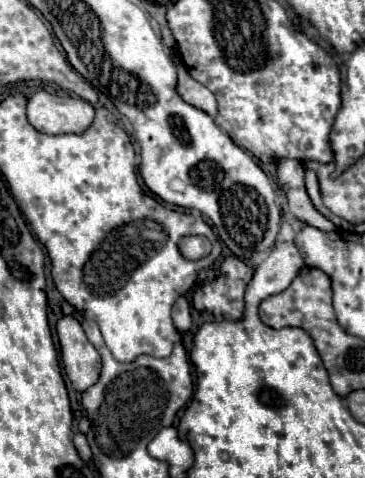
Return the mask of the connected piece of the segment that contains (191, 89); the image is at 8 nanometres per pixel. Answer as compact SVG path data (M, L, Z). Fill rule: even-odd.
M179 64L179 94L185 102L201 108L203 112L207 112L209 116L217 114L217 100L213 96L213 92L209 88L205 88L203 84L199 84L197 80L193 80L185 68L185 64Z

